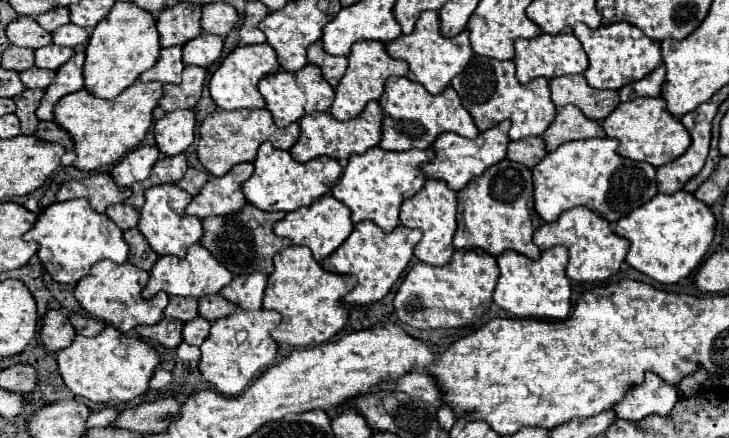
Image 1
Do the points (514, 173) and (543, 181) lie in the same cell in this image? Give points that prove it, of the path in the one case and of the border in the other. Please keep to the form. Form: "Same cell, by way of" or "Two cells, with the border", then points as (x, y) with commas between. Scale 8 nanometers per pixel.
Two cells, with the border (532, 170), (532, 179), (534, 186), (534, 211), (536, 211), (536, 213), (539, 215), (539, 218), (543, 222)

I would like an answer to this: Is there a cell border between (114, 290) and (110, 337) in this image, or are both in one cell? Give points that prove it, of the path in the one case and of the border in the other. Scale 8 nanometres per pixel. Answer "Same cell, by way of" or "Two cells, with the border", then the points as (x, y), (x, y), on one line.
Two cells, with the border (106, 324), (112, 324), (114, 327), (116, 327), (116, 329), (119, 329), (122, 333), (129, 335)

